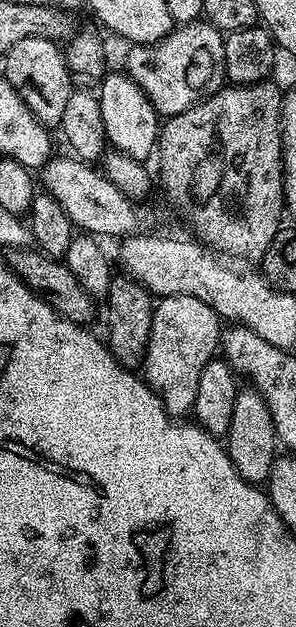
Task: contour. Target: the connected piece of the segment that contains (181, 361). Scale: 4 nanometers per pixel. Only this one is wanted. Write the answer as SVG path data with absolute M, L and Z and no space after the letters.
M164 295L156 302L147 356L143 359L141 371L146 383L162 399L168 415L187 417L192 414L201 369L205 369L210 359L216 358L220 347L221 320L215 310L205 305L205 301L192 295Z

